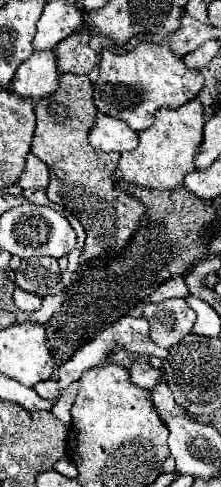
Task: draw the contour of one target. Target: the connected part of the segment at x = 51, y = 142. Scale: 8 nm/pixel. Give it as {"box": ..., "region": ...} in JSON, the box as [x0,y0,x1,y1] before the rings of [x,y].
{"box":[32,74,146,264],"region":[[[60,74],[60,88],[46,98],[34,102],[36,134],[32,138],[32,154],[48,164],[50,184],[46,196],[50,202],[70,210],[86,230],[86,244],[80,264],[88,258],[114,258],[128,246],[130,236],[136,236],[140,220],[146,216],[146,206],[126,190],[118,188],[114,170],[120,154],[94,152],[88,144],[90,124],[96,116],[92,102],[92,82],[88,76]]]}

